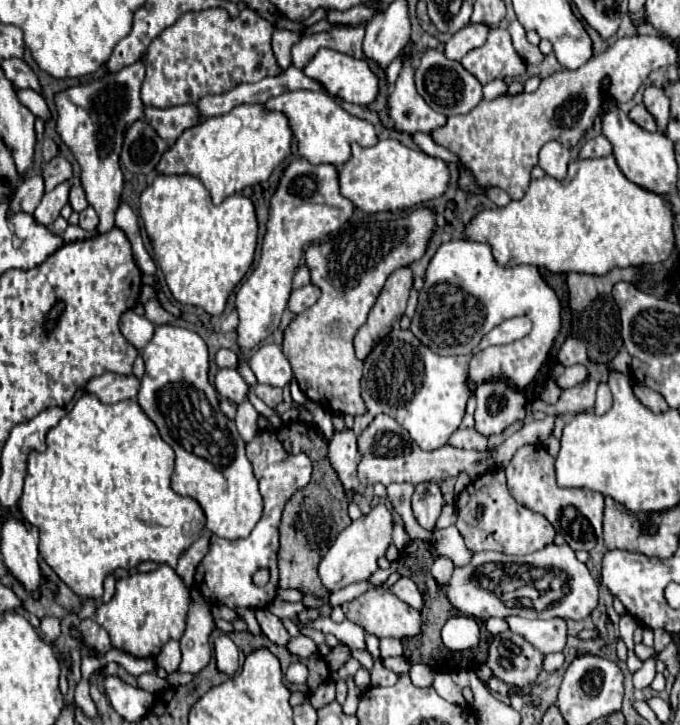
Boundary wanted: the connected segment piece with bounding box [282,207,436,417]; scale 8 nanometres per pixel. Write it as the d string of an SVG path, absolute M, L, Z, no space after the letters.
M418 207L406 219L372 221L350 225L336 237L306 249L310 283L320 289L320 299L284 329L282 351L306 397L320 403L332 415L364 415L366 403L360 395L362 361L356 359L352 339L366 323L366 315L378 299L384 281L400 267L418 261L434 235L434 211Z

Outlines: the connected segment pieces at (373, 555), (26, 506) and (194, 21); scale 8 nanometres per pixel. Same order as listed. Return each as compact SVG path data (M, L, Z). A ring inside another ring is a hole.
M384 503L376 505L366 517L352 521L352 525L338 535L338 539L334 541L334 545L328 549L328 553L322 557L318 565L318 575L322 579L322 585L330 593L334 593L346 585L368 579L378 569L378 563L376 563L378 557L384 557L388 545L392 543L392 525L394 525L392 513Z
M92 393L80 397L76 401L76 405L72 407L72 411L60 419L60 423L48 431L46 435L46 443L48 449L44 453L30 453L28 455L28 475L24 481L24 493L20 497L20 511L24 515L24 519L40 529L40 555L44 557L44 561L56 571L56 575L76 593L82 597L92 597L92 599L100 599L102 597L102 583L108 575L112 575L116 569L134 569L140 561L154 561L154 563L168 563L172 569L176 569L178 557L200 537L200 533L204 531L206 525L206 517L202 507L190 499L190 497L182 497L178 493L172 491L170 487L170 475L174 469L174 451L172 447L160 437L158 427L154 425L154 421L148 419L148 415L142 411L142 407L132 401L120 401L114 405L104 405L100 403L100 399ZM194 521L194 529L186 529L186 525L190 525Z
M222 7L202 11L184 13L172 27L162 31L158 39L154 39L144 55L146 77L142 83L142 101L148 107L176 107L186 103L196 103L206 95L220 95L234 89L238 83L254 83L264 79L266 75L278 75L282 69L278 67L270 39L274 25L266 23L254 9L244 9L236 19L230 19L228 11Z

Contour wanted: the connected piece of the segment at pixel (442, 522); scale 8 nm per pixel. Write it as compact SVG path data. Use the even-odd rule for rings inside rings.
M444 505L442 513L440 513L440 519L436 523L436 529L444 529L452 523L456 523L456 509L454 509L454 505Z

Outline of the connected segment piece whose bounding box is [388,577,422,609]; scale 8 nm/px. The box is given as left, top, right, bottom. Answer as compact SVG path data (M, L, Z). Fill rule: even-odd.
M400 577L392 587L388 587L390 593L394 593L398 599L402 599L404 603L408 603L414 609L422 609L422 595L418 591L418 587L414 585L412 579L408 577Z

